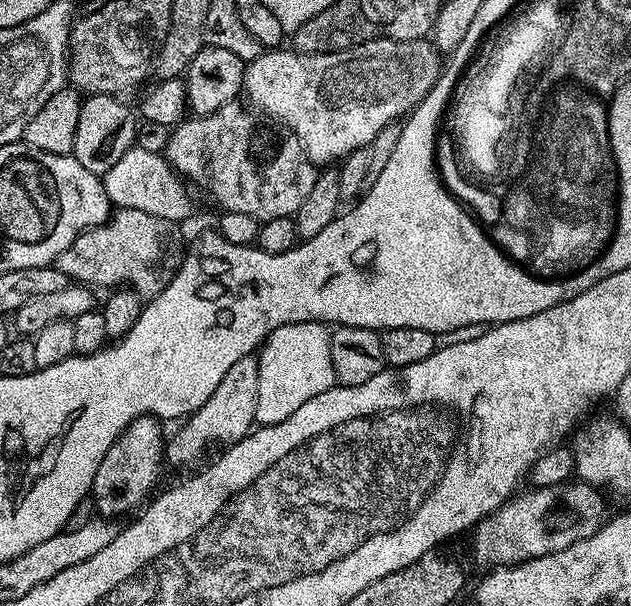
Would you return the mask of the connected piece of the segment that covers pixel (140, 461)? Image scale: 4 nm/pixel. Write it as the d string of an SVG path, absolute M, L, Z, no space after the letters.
M153 415L137 417L127 428L120 433L117 441L109 445L109 453L105 453L105 461L101 461L97 468L97 477L93 477L91 486L91 499L94 500L95 510L103 517L119 517L127 515L134 507L142 508L152 498L153 492L160 486L159 474L165 468L165 434L164 424Z

